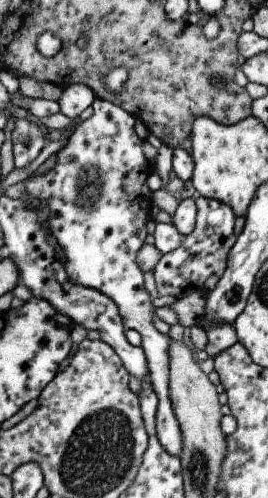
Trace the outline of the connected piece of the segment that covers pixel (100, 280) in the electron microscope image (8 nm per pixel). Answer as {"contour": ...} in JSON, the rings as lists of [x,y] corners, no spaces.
{"contour":[[[95,98],[90,105],[92,115],[80,122],[70,136],[67,144],[56,153],[54,167],[44,175],[23,180],[25,192],[36,200],[46,202],[48,206],[48,230],[54,236],[56,244],[60,244],[64,260],[61,265],[66,272],[64,279],[70,284],[89,286],[112,299],[117,306],[125,330],[134,329],[141,338],[141,348],[145,354],[148,378],[152,390],[156,394],[157,409],[155,414],[155,430],[158,444],[170,456],[180,456],[181,434],[177,420],[172,412],[170,394],[168,394],[168,346],[171,339],[160,334],[152,326],[154,307],[148,292],[144,290],[140,268],[136,266],[136,252],[140,250],[146,237],[146,224],[149,221],[152,203],[152,190],[146,186],[146,178],[155,172],[153,162],[146,160],[142,152],[143,141],[134,132],[134,119],[122,108]]]}

